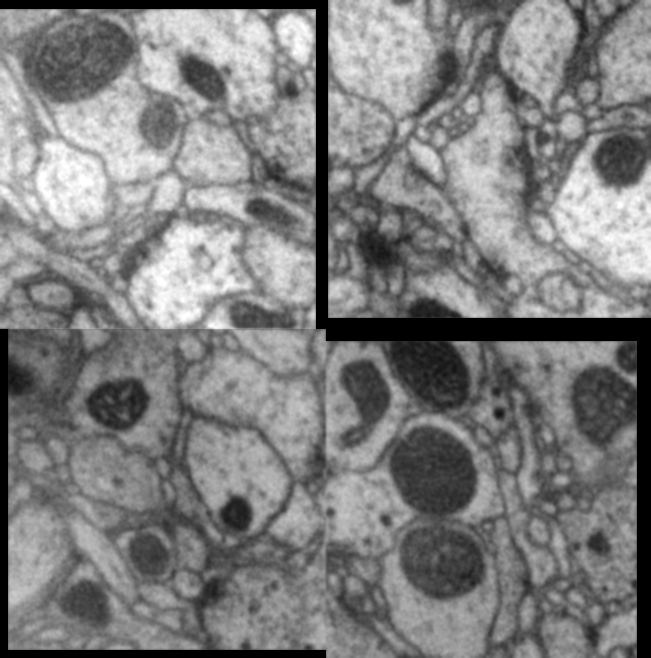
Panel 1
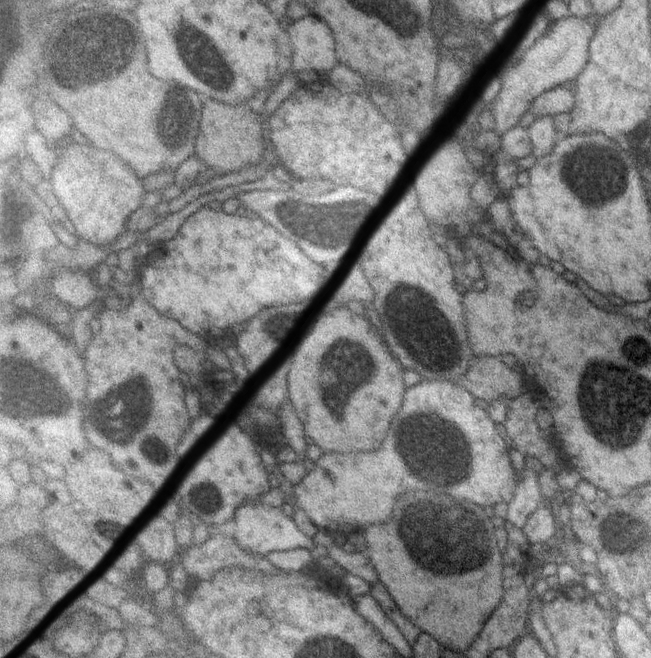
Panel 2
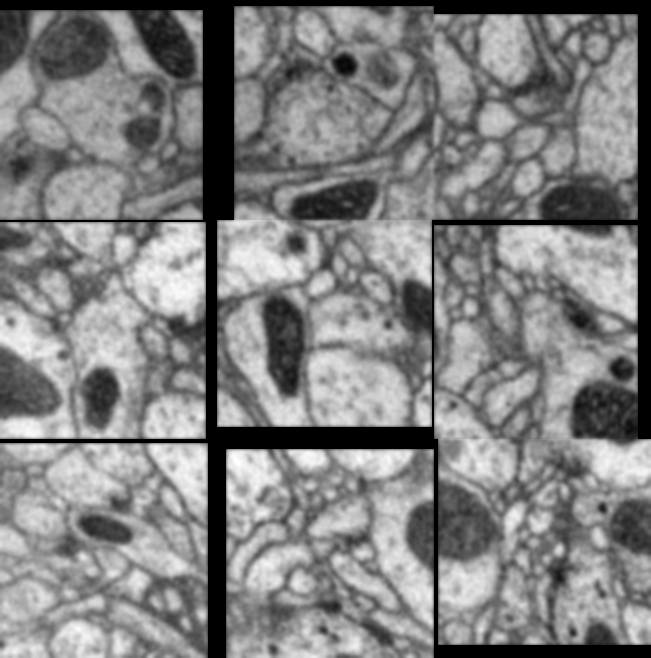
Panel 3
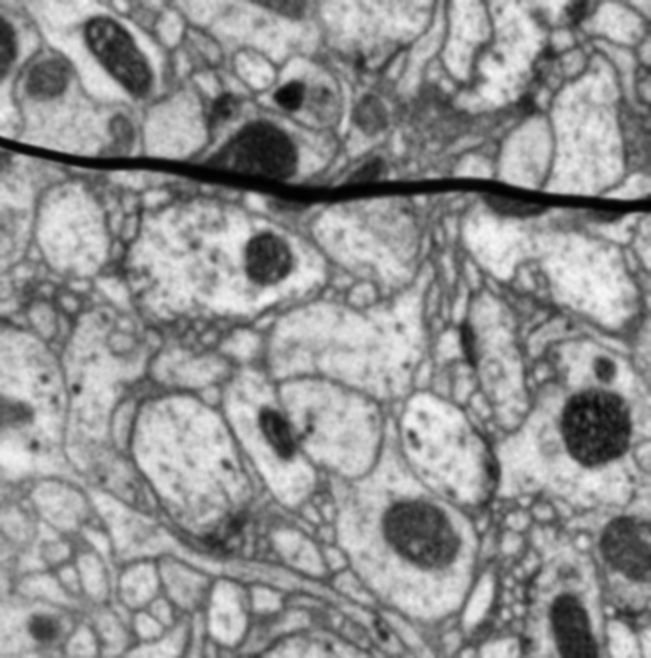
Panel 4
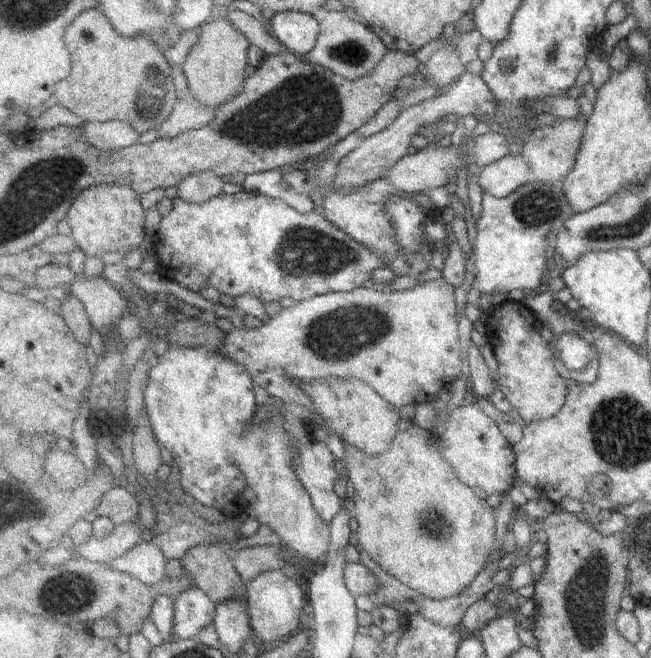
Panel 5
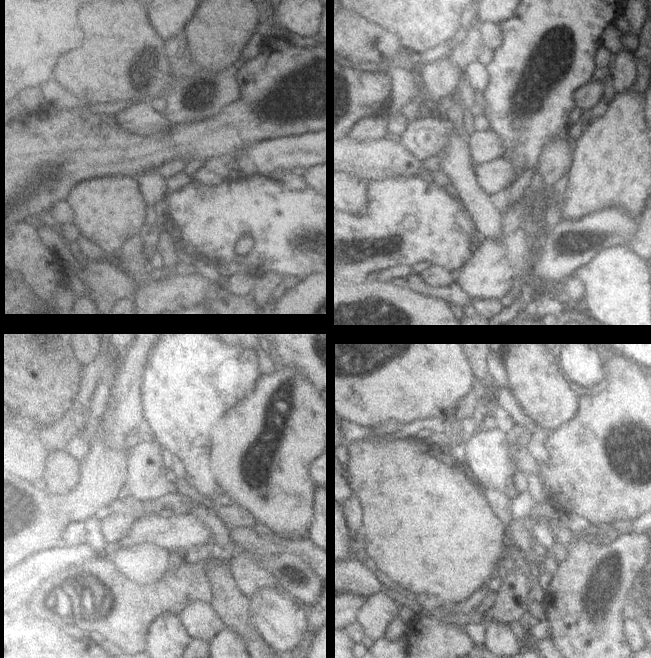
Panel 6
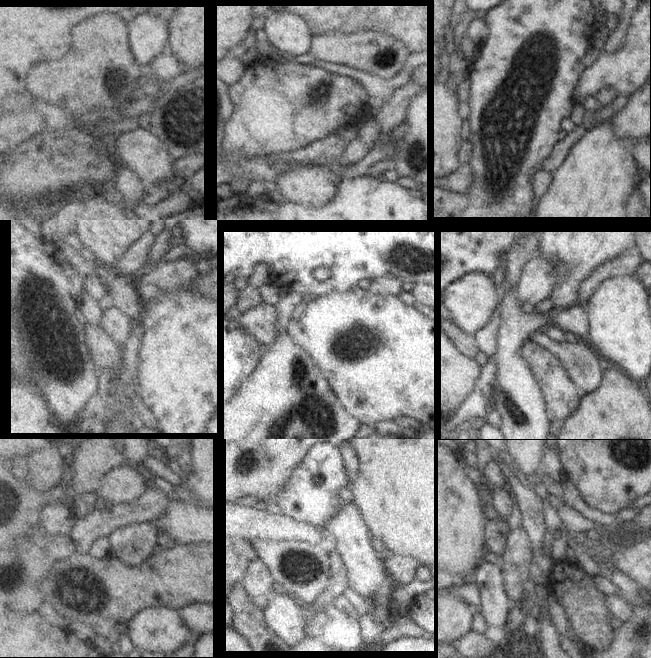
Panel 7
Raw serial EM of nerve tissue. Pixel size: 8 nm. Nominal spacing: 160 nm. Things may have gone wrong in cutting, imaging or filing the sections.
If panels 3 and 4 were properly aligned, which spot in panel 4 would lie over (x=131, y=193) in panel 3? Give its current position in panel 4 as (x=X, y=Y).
(x=112, y=200)

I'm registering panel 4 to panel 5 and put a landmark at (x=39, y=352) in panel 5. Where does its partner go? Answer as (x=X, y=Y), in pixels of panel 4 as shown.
(x=13, y=375)

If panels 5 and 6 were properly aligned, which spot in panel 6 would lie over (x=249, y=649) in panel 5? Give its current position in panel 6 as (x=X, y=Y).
(x=253, y=654)

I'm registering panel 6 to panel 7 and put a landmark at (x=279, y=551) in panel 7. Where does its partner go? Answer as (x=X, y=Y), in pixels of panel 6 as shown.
(x=274, y=564)

